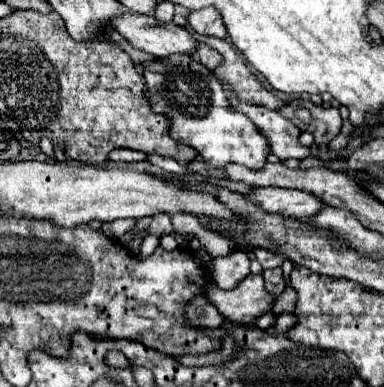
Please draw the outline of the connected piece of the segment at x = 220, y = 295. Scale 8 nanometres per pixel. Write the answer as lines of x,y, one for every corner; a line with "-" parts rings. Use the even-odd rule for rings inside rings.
249,274
233,290
219,290
217,284
211,284
207,300
225,320
233,324
253,324
255,318
271,310
275,296
265,290
261,274

